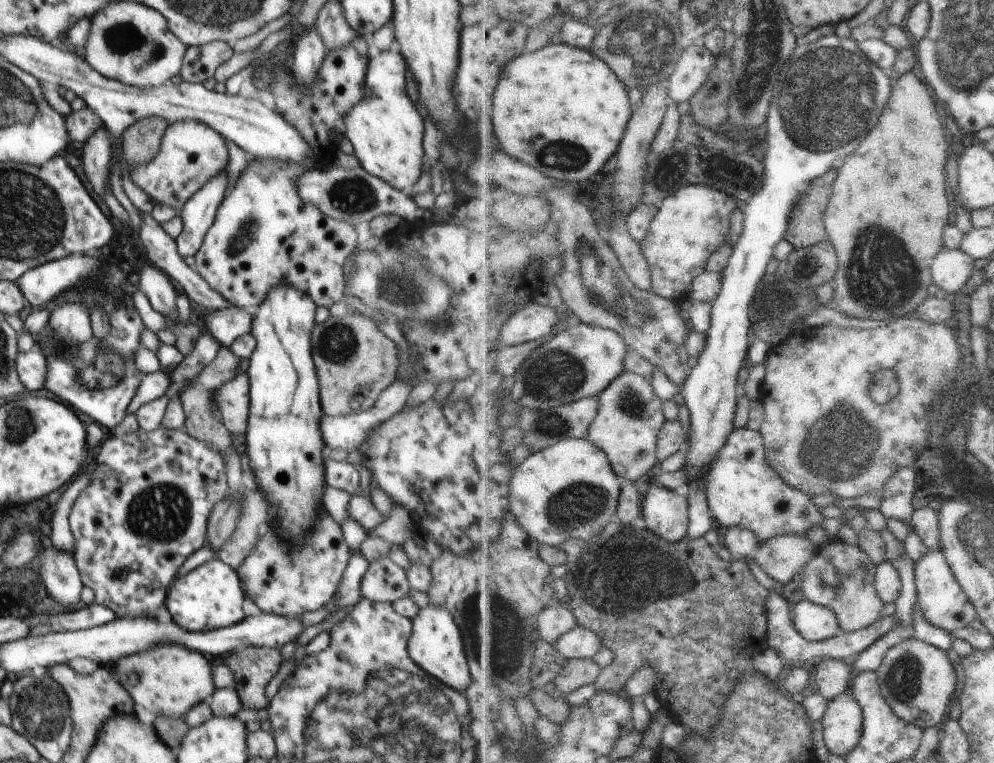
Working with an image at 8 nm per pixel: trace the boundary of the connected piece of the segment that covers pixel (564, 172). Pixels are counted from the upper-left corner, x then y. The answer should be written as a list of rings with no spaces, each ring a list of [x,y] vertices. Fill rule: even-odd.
[[[559,40],[552,42],[542,50],[538,50],[538,52],[533,52],[532,54],[524,53],[520,58],[513,60],[506,67],[506,70],[502,72],[501,82],[496,94],[498,94],[498,96],[492,100],[492,106],[494,106],[492,114],[494,114],[494,118],[490,118],[488,122],[494,122],[494,126],[492,126],[494,134],[492,134],[492,136],[497,140],[500,138],[498,141],[502,148],[504,148],[508,154],[516,158],[522,159],[527,163],[530,162],[530,164],[534,164],[534,166],[538,166],[544,174],[552,178],[565,182],[573,182],[575,184],[578,182],[586,182],[586,180],[598,181],[603,177],[602,170],[604,170],[604,166],[608,164],[608,160],[618,154],[618,148],[620,148],[624,137],[627,135],[627,130],[634,113],[631,91],[627,87],[627,84],[624,84],[624,81],[616,74],[616,71],[610,66],[609,62],[602,60],[602,58],[596,56],[595,53],[590,52],[588,49],[570,46]]]

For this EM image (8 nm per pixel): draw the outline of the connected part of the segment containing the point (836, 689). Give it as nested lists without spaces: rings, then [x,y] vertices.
[[[824,658],[816,663],[816,682],[820,693],[831,701],[840,694],[851,691],[850,678],[852,666],[850,661]]]

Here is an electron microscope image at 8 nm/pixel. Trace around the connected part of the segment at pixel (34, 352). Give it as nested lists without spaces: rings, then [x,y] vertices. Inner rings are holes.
[[[36,347],[28,352],[18,351],[16,356],[16,370],[20,382],[28,391],[44,388],[44,380],[48,376],[48,364],[46,358]]]

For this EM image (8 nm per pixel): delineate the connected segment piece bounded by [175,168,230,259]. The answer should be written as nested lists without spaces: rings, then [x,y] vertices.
[[[224,168],[184,203],[180,212],[183,229],[178,238],[175,238],[177,250],[184,259],[187,256],[195,256],[198,252],[204,235],[214,224],[218,206],[224,200],[226,190],[230,186],[228,182],[228,173]]]

